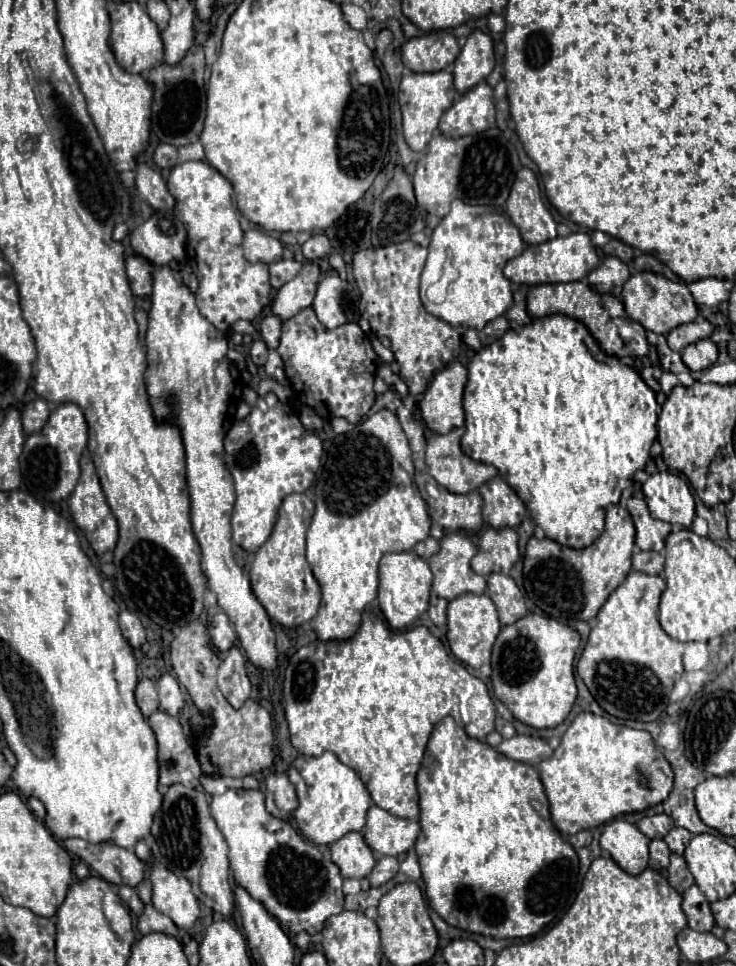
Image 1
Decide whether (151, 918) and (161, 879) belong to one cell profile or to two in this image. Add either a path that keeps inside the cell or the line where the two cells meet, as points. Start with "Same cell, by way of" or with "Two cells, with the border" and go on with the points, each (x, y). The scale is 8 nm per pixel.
Two cells, with the border (152, 903), (158, 912), (162, 912), (162, 914), (171, 918), (172, 922), (181, 931)

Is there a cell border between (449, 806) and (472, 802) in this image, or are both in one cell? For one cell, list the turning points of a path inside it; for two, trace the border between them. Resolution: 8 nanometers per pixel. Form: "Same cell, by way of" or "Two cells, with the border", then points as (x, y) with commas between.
Same cell, by way of (472, 813)

